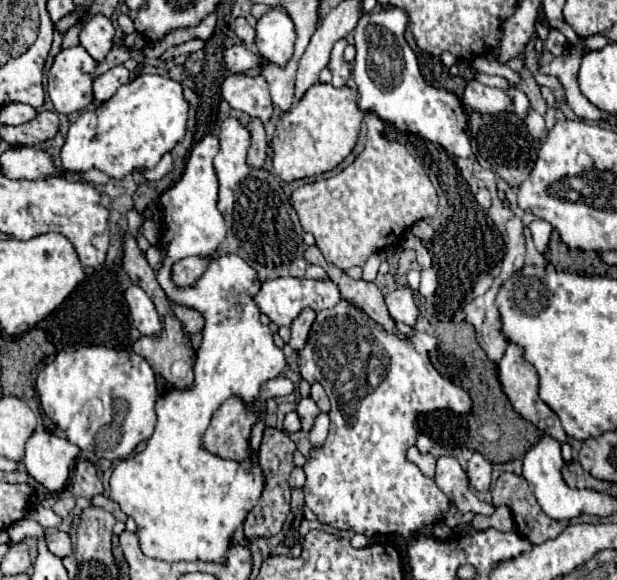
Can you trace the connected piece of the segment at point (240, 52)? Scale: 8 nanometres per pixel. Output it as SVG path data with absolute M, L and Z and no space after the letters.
M243 44L231 46L225 50L225 66L235 74L235 72L247 72L257 66L257 54L253 54L249 48Z

